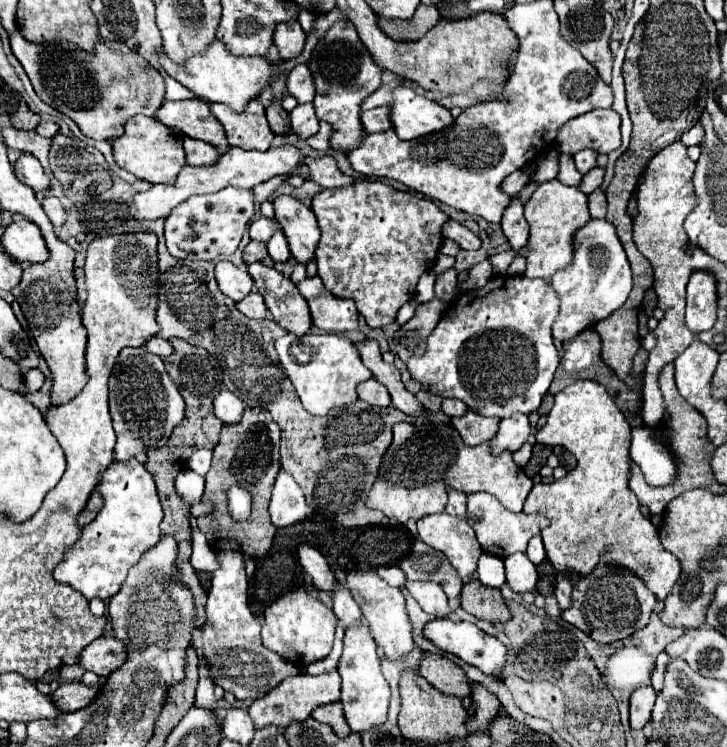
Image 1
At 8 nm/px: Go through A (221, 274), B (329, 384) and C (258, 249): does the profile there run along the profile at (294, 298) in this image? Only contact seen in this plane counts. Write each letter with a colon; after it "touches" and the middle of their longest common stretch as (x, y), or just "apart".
A: touches (250, 276)
B: touches (296, 334)
C: touches (261, 262)

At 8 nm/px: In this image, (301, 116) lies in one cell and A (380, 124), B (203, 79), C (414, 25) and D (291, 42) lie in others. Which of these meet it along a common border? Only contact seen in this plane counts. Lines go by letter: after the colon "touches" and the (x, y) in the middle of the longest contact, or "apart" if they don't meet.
A: apart
B: apart
C: apart
D: apart

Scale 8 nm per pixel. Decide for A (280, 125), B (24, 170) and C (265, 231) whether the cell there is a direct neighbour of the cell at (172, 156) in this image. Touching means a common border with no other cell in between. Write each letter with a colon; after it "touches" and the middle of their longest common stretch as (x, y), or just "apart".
A: apart
B: apart
C: apart

